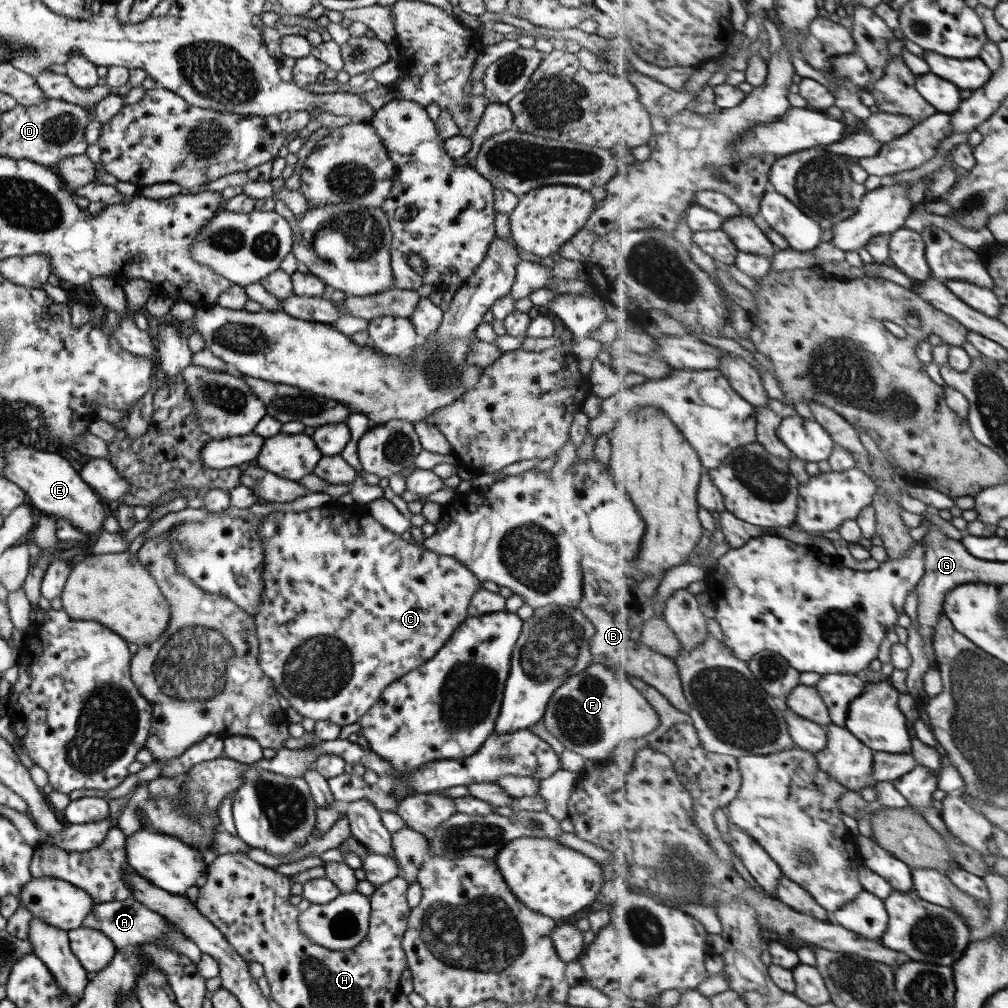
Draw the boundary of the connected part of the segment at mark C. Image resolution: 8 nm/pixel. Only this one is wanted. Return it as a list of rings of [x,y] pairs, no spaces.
[[[336,499],[335,501],[323,504],[322,507],[315,507],[301,512],[270,512],[259,518],[259,527],[255,530],[257,530],[259,538],[261,538],[261,554],[263,554],[263,563],[261,563],[261,570],[263,570],[261,578],[261,597],[259,597],[259,605],[256,609],[256,613],[252,617],[256,626],[256,635],[258,638],[257,666],[259,666],[259,669],[267,678],[270,678],[270,680],[273,681],[276,692],[287,700],[289,707],[294,708],[301,716],[311,718],[311,720],[314,721],[329,721],[340,726],[357,722],[357,719],[371,705],[377,702],[380,697],[380,690],[383,690],[390,682],[401,678],[401,675],[408,673],[409,670],[423,665],[423,662],[427,662],[429,658],[432,658],[437,653],[437,650],[440,650],[444,645],[444,642],[449,640],[449,637],[454,633],[457,626],[465,620],[465,617],[467,617],[467,605],[469,600],[473,597],[475,592],[478,592],[481,589],[480,583],[477,581],[477,578],[473,576],[473,573],[469,572],[469,569],[465,568],[465,566],[461,565],[457,560],[452,557],[435,554],[432,551],[423,548],[422,545],[416,546],[415,544],[408,544],[408,542],[401,539],[399,534],[390,532],[384,527],[381,527],[381,524],[374,522],[371,516],[366,515],[359,517],[353,512],[353,505],[343,505],[336,501]]]

